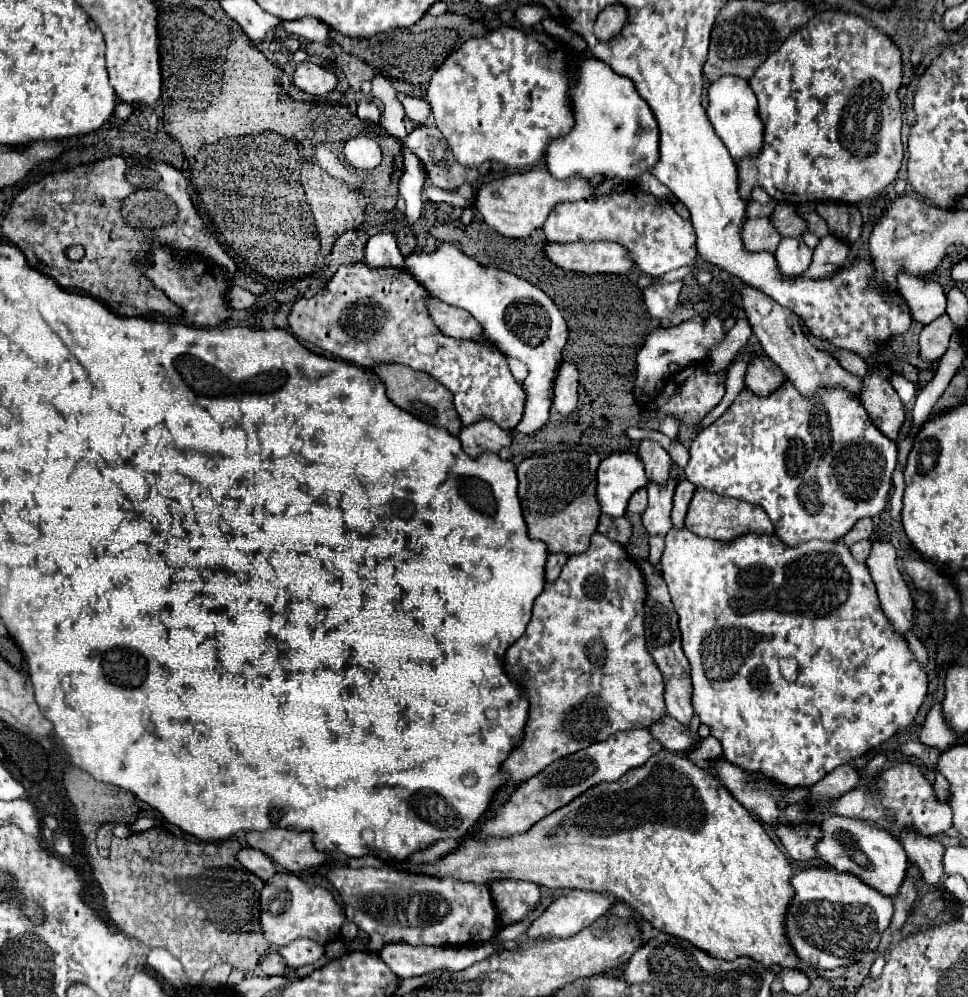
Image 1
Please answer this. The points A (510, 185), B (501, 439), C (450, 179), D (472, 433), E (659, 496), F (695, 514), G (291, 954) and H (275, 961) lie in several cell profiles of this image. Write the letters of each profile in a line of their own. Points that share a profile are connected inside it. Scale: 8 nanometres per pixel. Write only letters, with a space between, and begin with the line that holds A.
A
B D
C
E
F
G
H

